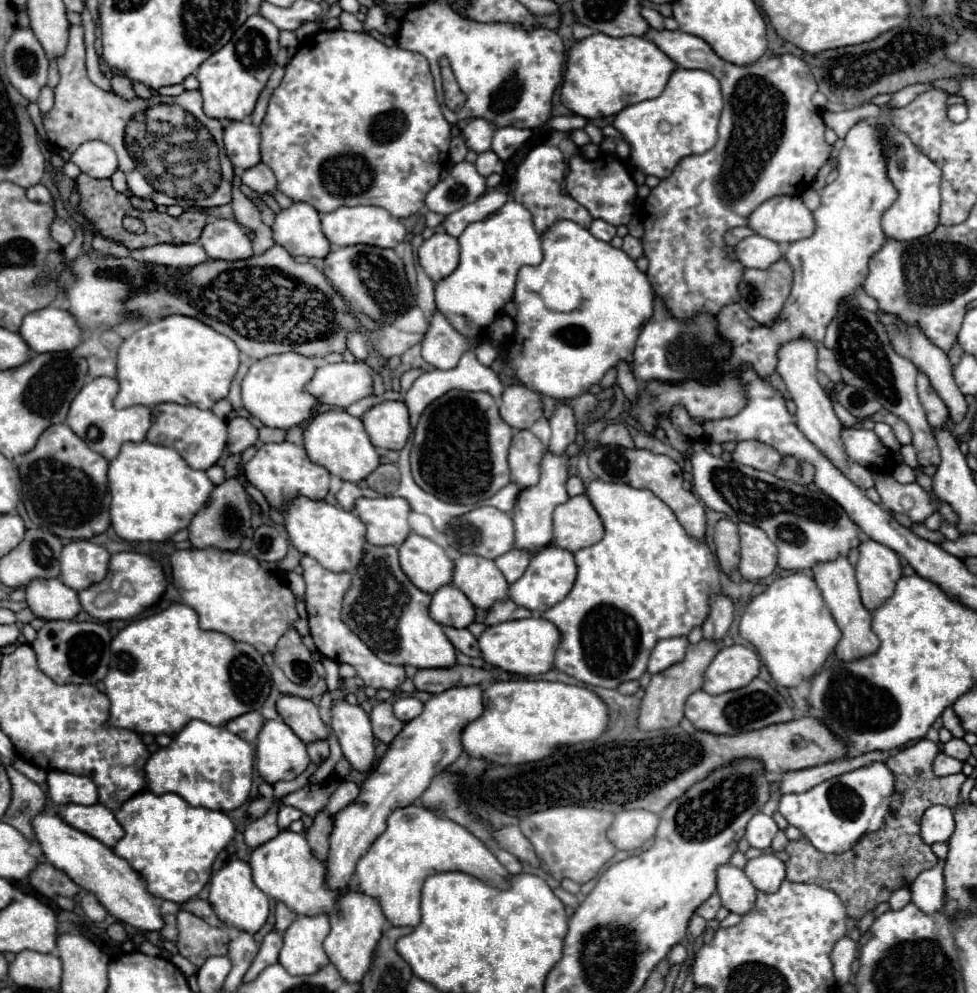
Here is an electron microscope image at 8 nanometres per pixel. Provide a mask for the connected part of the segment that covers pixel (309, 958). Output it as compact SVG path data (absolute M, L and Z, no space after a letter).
M302 915L284 931L284 945L278 961L292 975L308 975L328 965L328 957L322 949L328 935L328 915Z

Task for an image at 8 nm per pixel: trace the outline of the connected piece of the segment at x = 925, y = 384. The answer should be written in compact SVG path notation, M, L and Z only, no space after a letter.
M918 373L916 387L918 387L920 403L924 405L924 411L926 411L928 423L930 423L934 429L946 427L948 409L946 409L944 401L940 401L940 395L934 391L934 387L932 387L930 381L928 381L928 377L924 377L924 373Z

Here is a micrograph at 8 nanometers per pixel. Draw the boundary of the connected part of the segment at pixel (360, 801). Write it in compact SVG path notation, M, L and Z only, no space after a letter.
M452 687L444 693L432 695L424 703L424 711L420 717L408 721L404 729L396 735L396 739L388 745L386 753L378 761L372 773L366 775L366 779L360 785L360 795L356 801L346 805L340 813L336 813L334 829L328 837L330 851L326 859L326 887L332 891L344 891L358 859L368 851L372 841L384 833L388 813L392 813L398 807L412 805L430 785L432 777L436 773L442 773L450 763L458 759L462 753L462 745L458 739L458 733L464 729L466 723L480 717L484 711L482 701L482 689L472 687Z

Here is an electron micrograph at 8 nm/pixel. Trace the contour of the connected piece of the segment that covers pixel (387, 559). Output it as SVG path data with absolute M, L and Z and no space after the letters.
M364 545L360 565L352 571L350 589L342 601L342 621L354 631L378 659L394 665L412 665L418 669L456 665L454 645L444 635L440 623L428 617L430 595L420 591L402 571L398 551L392 545Z

